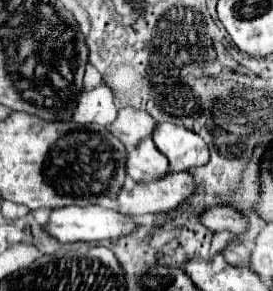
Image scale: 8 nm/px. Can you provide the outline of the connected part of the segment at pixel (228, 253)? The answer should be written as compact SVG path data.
M238 241L228 243L220 253L224 255L224 259L226 259L230 265L248 265L250 249L248 249L248 247L242 247L242 243L238 243Z

